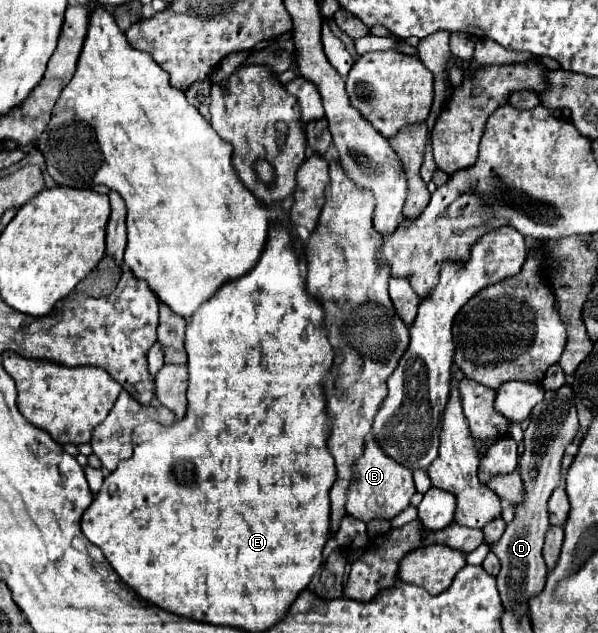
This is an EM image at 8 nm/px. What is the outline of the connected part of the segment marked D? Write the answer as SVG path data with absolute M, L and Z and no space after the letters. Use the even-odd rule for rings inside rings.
M564 385L558 391L546 391L544 401L532 409L530 425L524 431L524 453L518 465L518 473L524 485L524 501L514 505L514 519L506 525L502 537L494 545L490 545L490 549L502 563L502 569L496 577L502 605L506 609L512 609L516 615L528 615L528 599L538 595L546 583L548 569L542 559L544 535L550 529L546 503L552 495L552 489L558 485L564 449L572 443L576 431L578 417L572 401L572 389Z

